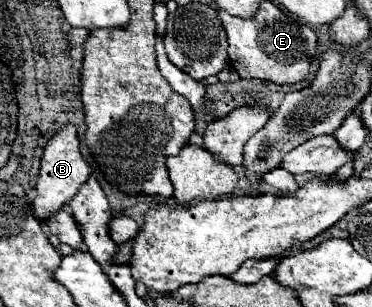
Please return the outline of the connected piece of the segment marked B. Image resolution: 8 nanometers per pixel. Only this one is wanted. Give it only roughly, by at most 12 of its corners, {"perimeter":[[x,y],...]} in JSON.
{"perimeter":[[75,126],[45,146],[33,212],[47,222],[89,178]]}

